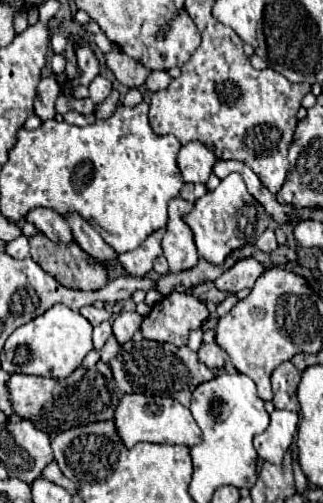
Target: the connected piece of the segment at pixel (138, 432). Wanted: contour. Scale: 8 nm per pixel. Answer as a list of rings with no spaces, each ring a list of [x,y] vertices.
[[[123,394],[115,408],[113,416],[115,428],[125,444],[125,448],[133,448],[137,442],[153,442],[153,444],[183,444],[195,446],[201,442],[201,430],[193,420],[189,408],[185,408],[175,398],[151,398],[145,394]]]

